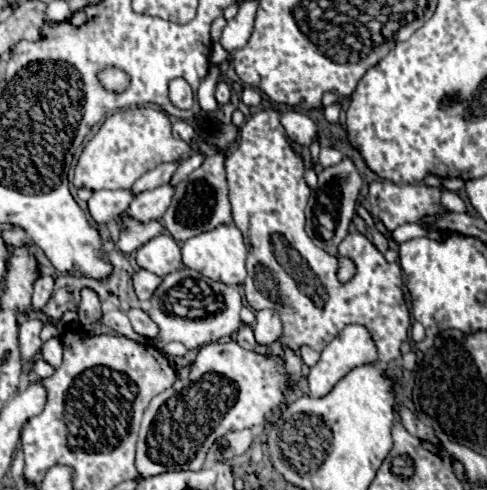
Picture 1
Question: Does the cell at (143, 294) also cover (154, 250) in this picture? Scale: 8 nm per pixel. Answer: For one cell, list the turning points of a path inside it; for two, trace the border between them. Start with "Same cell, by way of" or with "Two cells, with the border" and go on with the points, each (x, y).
Two cells, with the border (136, 268), (148, 270), (148, 272), (152, 272), (152, 274), (156, 274), (156, 276), (163, 277)

